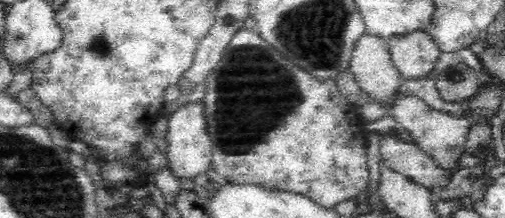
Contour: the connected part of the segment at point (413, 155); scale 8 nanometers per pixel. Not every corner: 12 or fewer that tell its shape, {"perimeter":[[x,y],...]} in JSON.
{"perimeter":[[382,135],[380,154],[411,182],[440,192],[450,171],[418,145]]}

